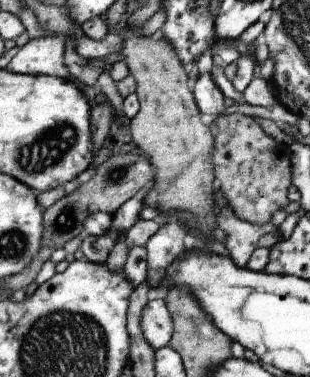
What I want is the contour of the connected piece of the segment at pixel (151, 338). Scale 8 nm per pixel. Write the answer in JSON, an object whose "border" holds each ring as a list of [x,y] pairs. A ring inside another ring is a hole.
{"border":[[[163,296],[152,297],[143,310],[141,323],[146,340],[156,350],[169,346],[175,322]]]}

